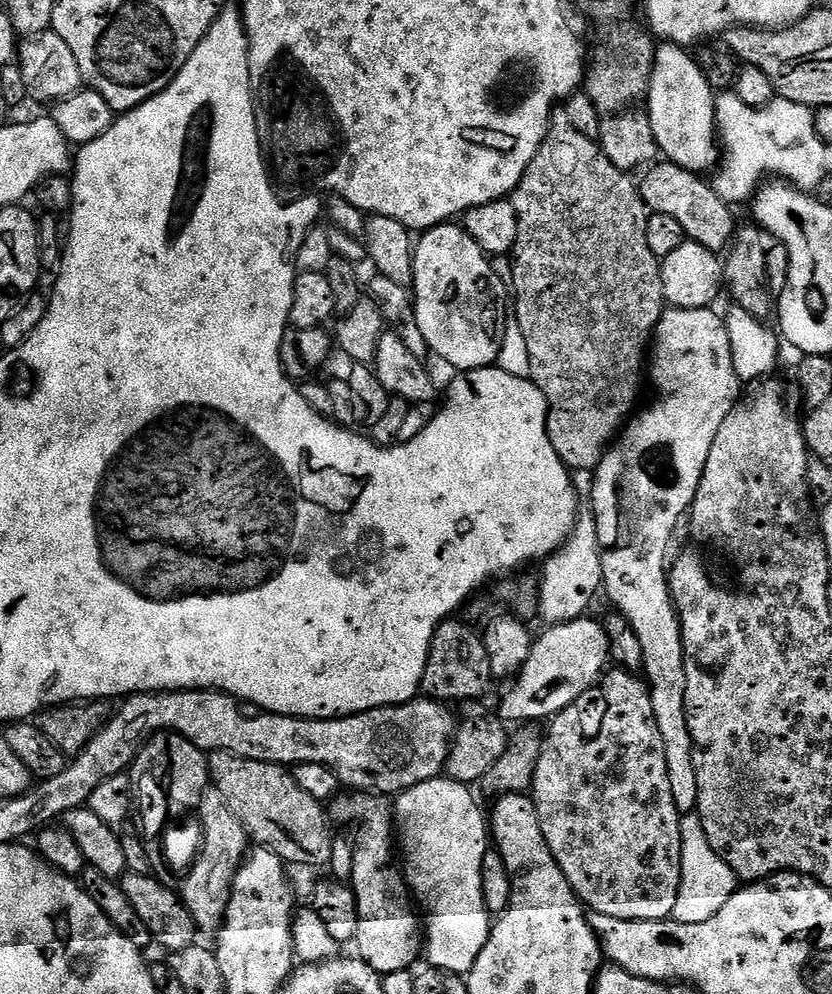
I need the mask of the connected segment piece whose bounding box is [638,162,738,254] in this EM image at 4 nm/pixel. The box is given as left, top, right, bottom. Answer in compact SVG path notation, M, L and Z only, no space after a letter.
M657 162L639 177L638 189L649 213L670 214L670 218L675 218L682 226L685 237L691 243L701 244L706 246L706 250L720 254L733 243L738 221L732 217L733 209L728 201L716 193L715 187L709 181L707 184L704 180L707 179L703 175L677 164Z

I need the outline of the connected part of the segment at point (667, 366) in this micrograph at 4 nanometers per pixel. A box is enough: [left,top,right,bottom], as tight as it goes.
[590,307,742,814]

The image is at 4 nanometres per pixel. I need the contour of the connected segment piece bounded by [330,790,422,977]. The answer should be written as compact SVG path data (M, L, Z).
M356 790L348 795L352 796L331 801L330 816L337 825L356 824L354 870L350 881L358 906L358 934L354 948L360 951L357 952L359 959L367 962L381 977L409 971L413 967L411 964L422 956L422 920L410 899L403 871L397 865L395 868L388 864L392 852L394 856L393 805L384 794Z

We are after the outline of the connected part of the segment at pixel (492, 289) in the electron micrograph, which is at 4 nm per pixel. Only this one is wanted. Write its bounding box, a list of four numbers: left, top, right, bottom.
[411,222,510,373]

